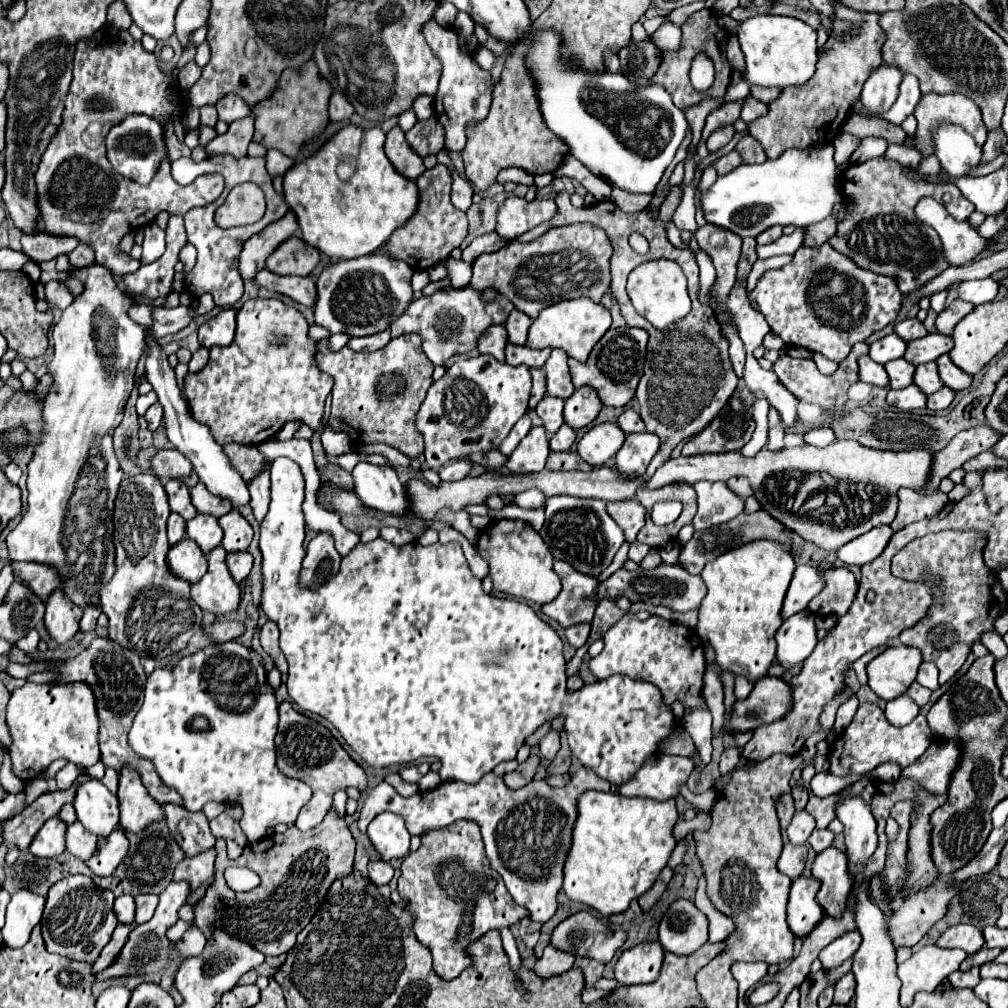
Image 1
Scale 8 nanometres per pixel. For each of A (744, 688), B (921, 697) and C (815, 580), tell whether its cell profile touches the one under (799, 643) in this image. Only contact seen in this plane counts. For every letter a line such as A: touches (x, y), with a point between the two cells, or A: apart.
A: apart
B: apart
C: touches (795, 614)

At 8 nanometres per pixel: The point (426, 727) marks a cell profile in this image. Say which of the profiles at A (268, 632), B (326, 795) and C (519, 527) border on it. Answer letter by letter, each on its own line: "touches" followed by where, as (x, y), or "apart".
A: touches (278, 644)
B: touches (294, 708)
C: touches (521, 600)

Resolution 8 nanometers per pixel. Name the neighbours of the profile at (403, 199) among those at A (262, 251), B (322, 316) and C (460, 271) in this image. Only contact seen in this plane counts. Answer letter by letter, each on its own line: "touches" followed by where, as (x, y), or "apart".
A: touches (296, 220)
B: touches (357, 256)
C: apart

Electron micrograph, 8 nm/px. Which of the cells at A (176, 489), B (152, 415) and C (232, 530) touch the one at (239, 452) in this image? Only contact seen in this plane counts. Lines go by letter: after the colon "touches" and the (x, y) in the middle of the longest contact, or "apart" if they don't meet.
A: apart
B: apart
C: apart

